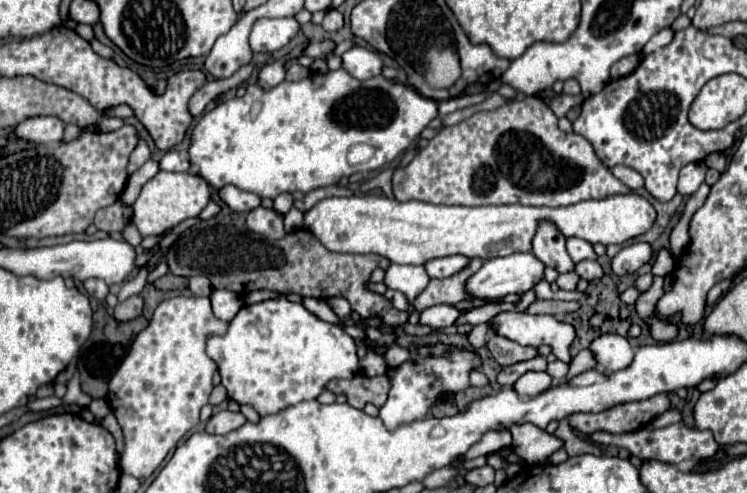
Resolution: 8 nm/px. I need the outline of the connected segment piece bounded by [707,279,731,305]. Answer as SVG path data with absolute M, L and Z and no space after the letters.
M725 279L725 281L719 281L709 293L707 293L707 301L709 301L709 305L715 305L717 303L717 299L727 291L731 287L731 279Z

